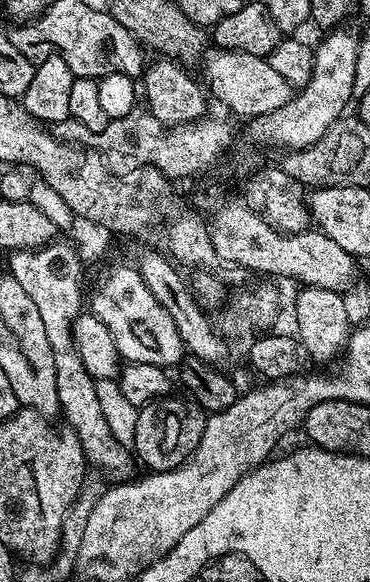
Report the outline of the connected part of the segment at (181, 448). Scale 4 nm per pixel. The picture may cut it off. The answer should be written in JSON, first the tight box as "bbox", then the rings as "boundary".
{"bbox":[132,397,206,472],"boundary":[[[163,397],[145,404],[138,410],[132,450],[137,461],[149,471],[169,472],[191,459],[204,433],[206,413],[197,402],[188,398]]]}

